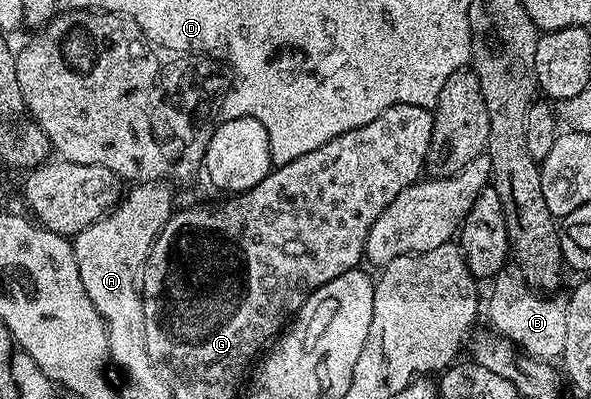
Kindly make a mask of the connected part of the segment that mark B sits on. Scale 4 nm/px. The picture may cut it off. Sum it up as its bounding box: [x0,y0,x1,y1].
[486,275,567,363]

